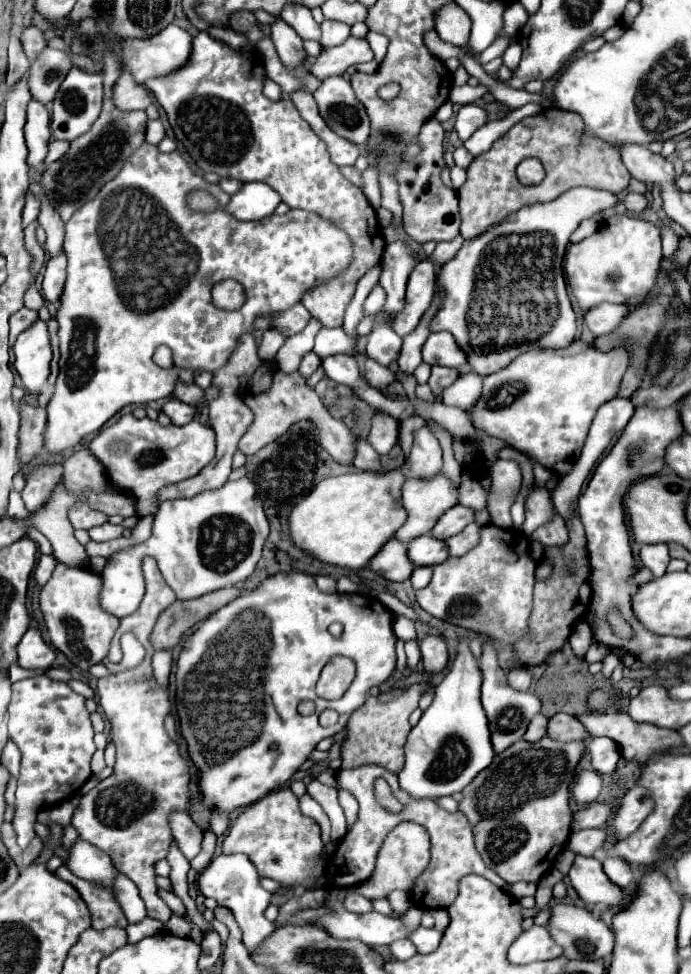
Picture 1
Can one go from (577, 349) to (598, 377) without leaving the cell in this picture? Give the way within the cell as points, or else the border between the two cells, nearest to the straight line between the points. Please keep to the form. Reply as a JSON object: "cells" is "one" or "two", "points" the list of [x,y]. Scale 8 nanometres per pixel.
{"cells":"one","points":[[581,362]]}

